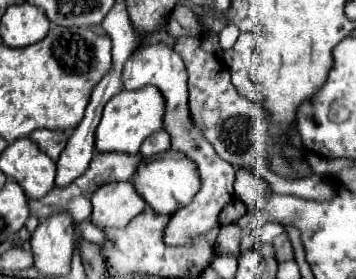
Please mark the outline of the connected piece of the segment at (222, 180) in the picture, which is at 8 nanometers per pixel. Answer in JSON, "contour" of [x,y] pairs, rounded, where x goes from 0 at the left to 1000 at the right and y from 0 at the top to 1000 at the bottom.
{"contour":[[[416,158],[404,165],[404,179],[388,179],[382,194],[371,194],[343,251],[343,294],[354,323],[388,323],[399,308],[438,308],[449,323],[449,337],[466,358],[466,401],[461,401],[461,466],[478,480],[483,495],[483,538],[494,545],[517,545],[522,566],[534,566],[551,602],[556,602],[556,631],[562,631],[562,688],[545,703],[545,717],[494,753],[494,767],[478,774],[472,810],[461,824],[461,875],[466,882],[517,882],[517,875],[539,875],[545,853],[573,846],[584,824],[612,810],[612,774],[624,760],[624,746],[657,717],[657,616],[663,602],[652,588],[640,588],[635,573],[624,573],[607,538],[596,538],[596,516],[573,495],[573,473],[562,466],[562,452],[551,452],[539,437],[534,394],[528,394],[528,308],[522,308],[522,244],[511,208],[472,172],[466,158]]]}

